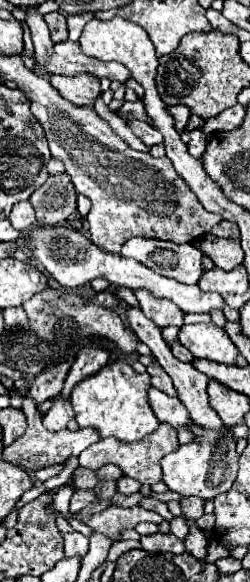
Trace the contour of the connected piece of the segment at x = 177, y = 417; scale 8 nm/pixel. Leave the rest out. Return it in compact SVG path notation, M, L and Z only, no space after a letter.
M151 388L149 390L149 404L151 404L155 416L159 418L159 422L167 422L175 430L179 430L179 428L187 428L189 430L191 418L187 414L187 408L181 404L181 400L171 398L171 396L163 394L157 388Z

